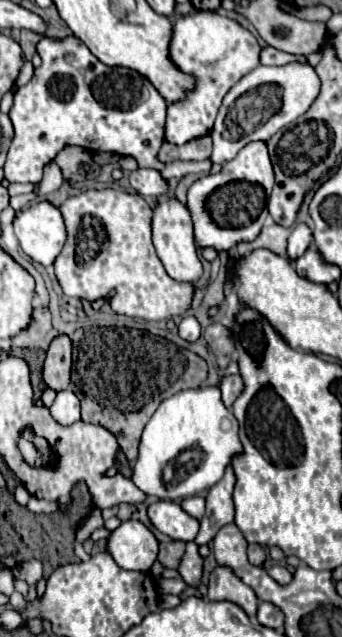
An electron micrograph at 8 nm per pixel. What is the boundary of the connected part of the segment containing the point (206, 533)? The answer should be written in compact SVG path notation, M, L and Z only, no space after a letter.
M228 466L222 480L208 490L206 514L200 520L200 532L194 540L196 544L208 544L224 524L230 524L234 520L232 490L234 490L234 472L232 466Z

